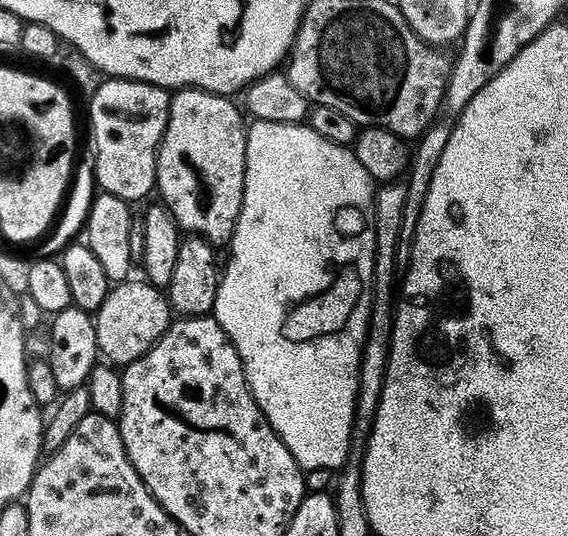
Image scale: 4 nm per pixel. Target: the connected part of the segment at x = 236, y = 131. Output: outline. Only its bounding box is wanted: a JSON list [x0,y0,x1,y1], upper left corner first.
[155,87,248,247]

